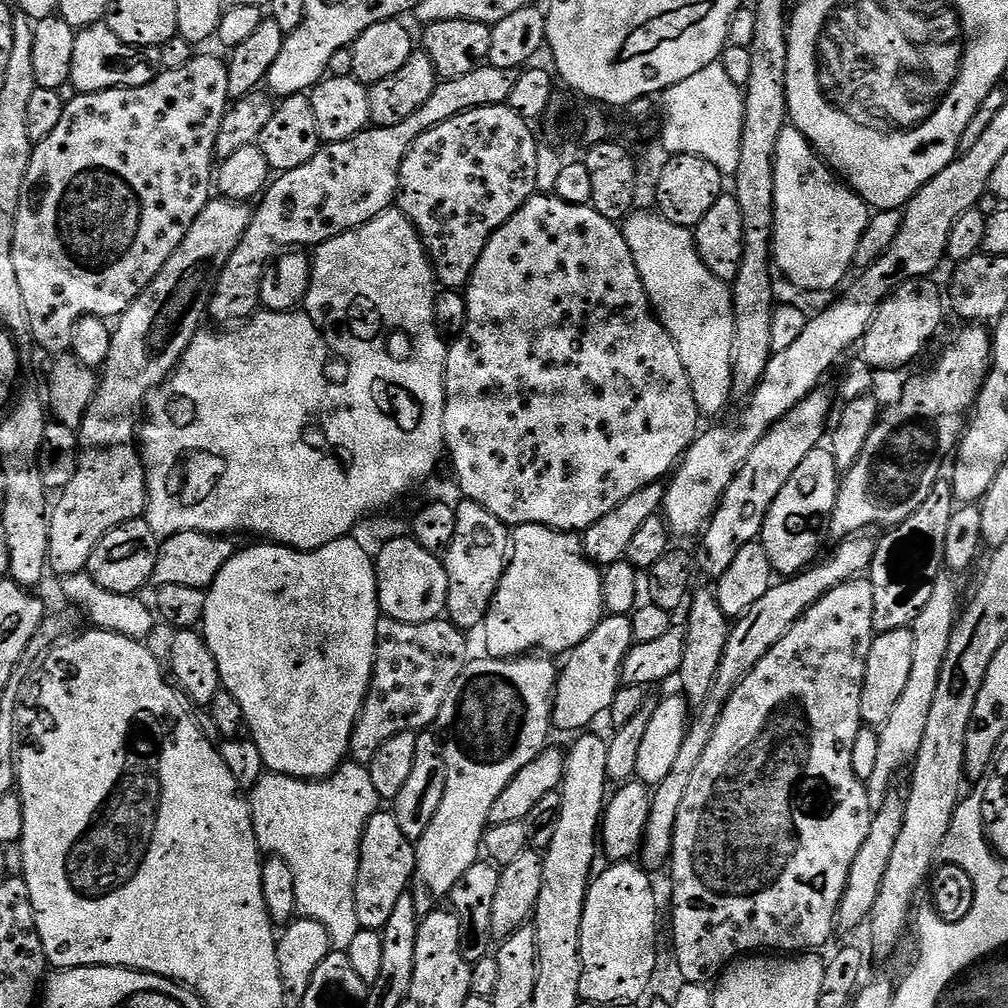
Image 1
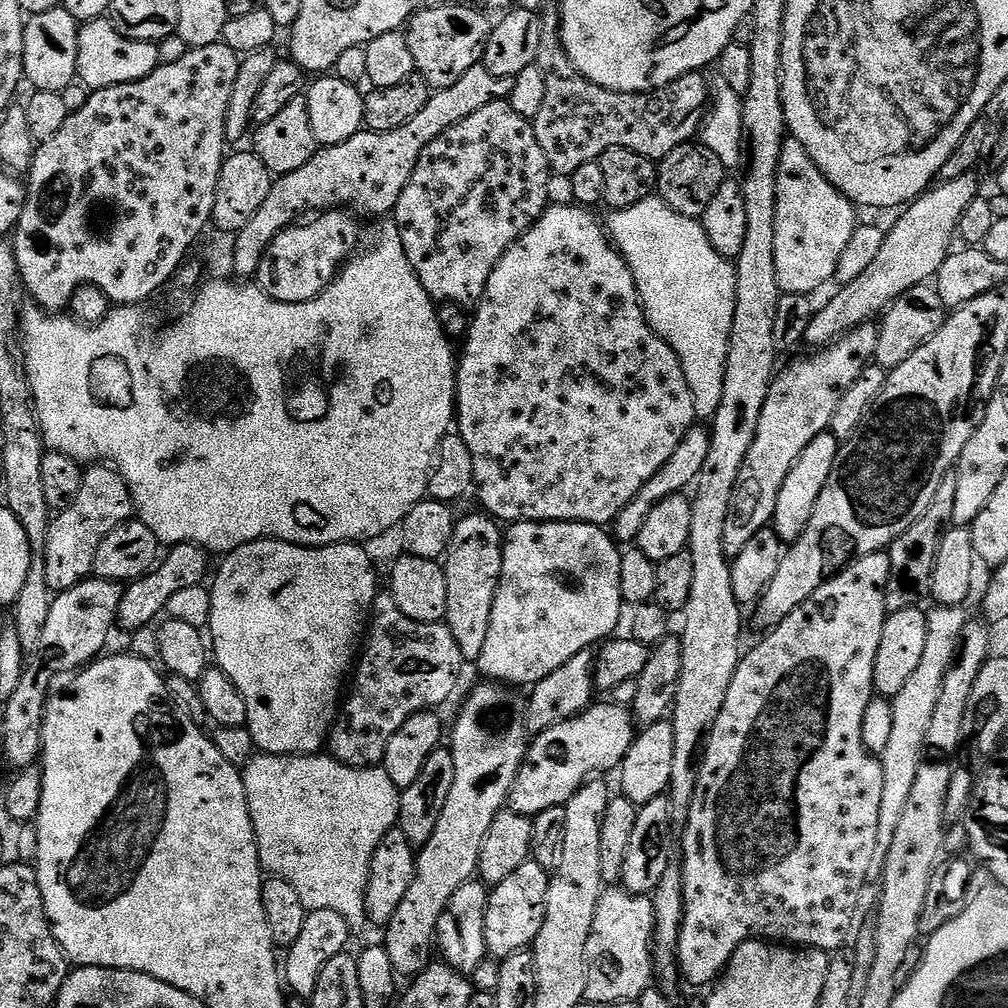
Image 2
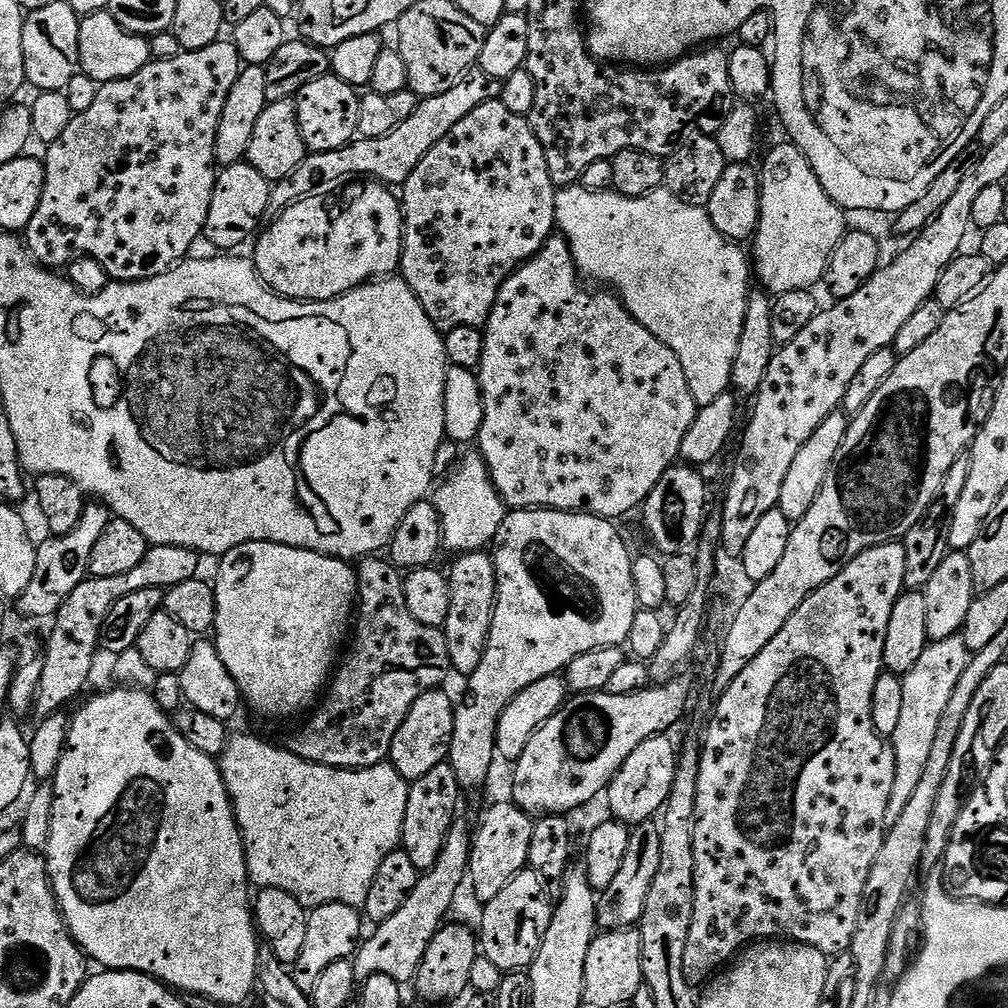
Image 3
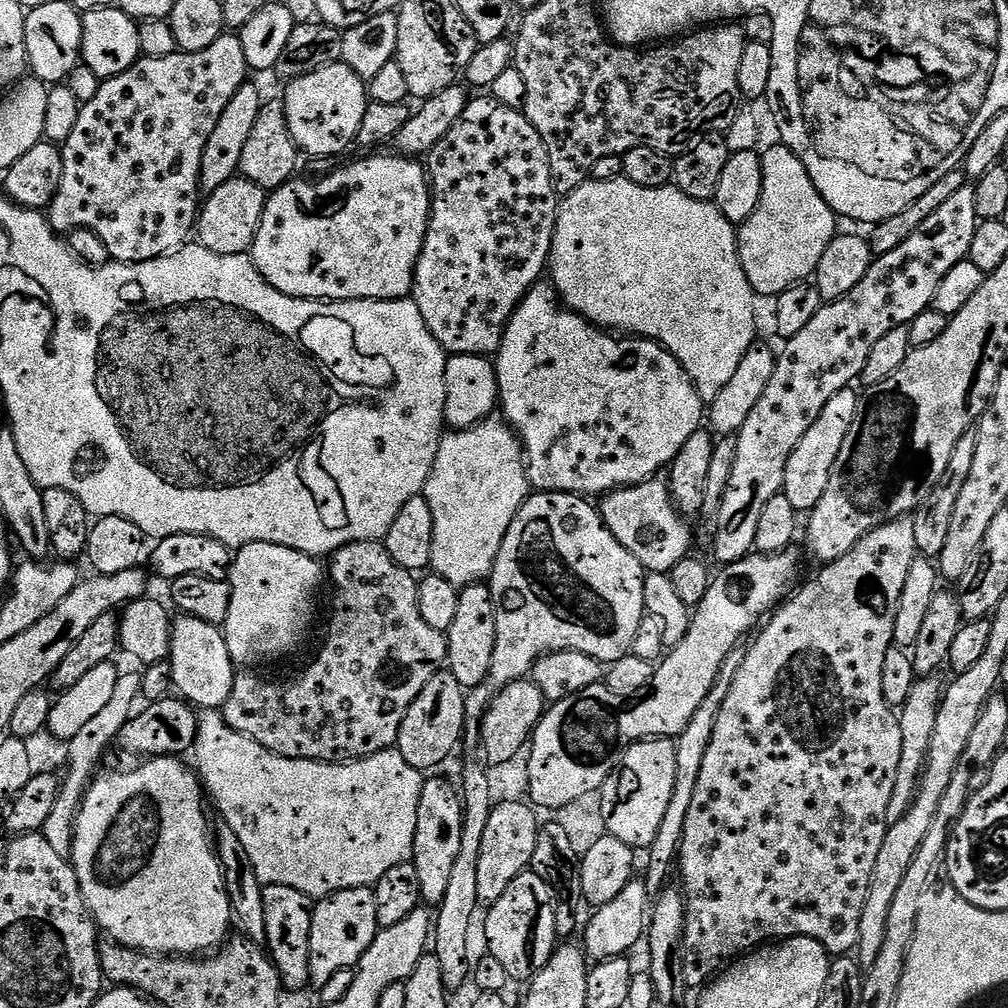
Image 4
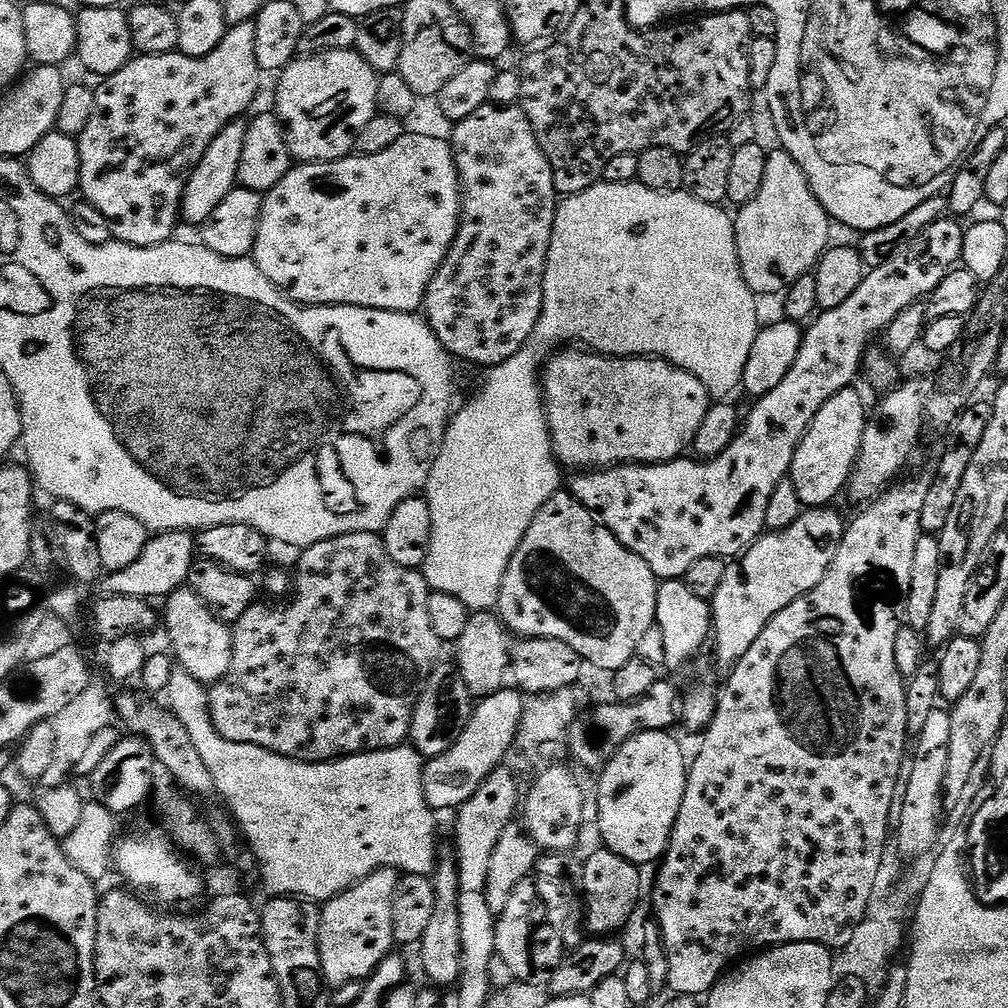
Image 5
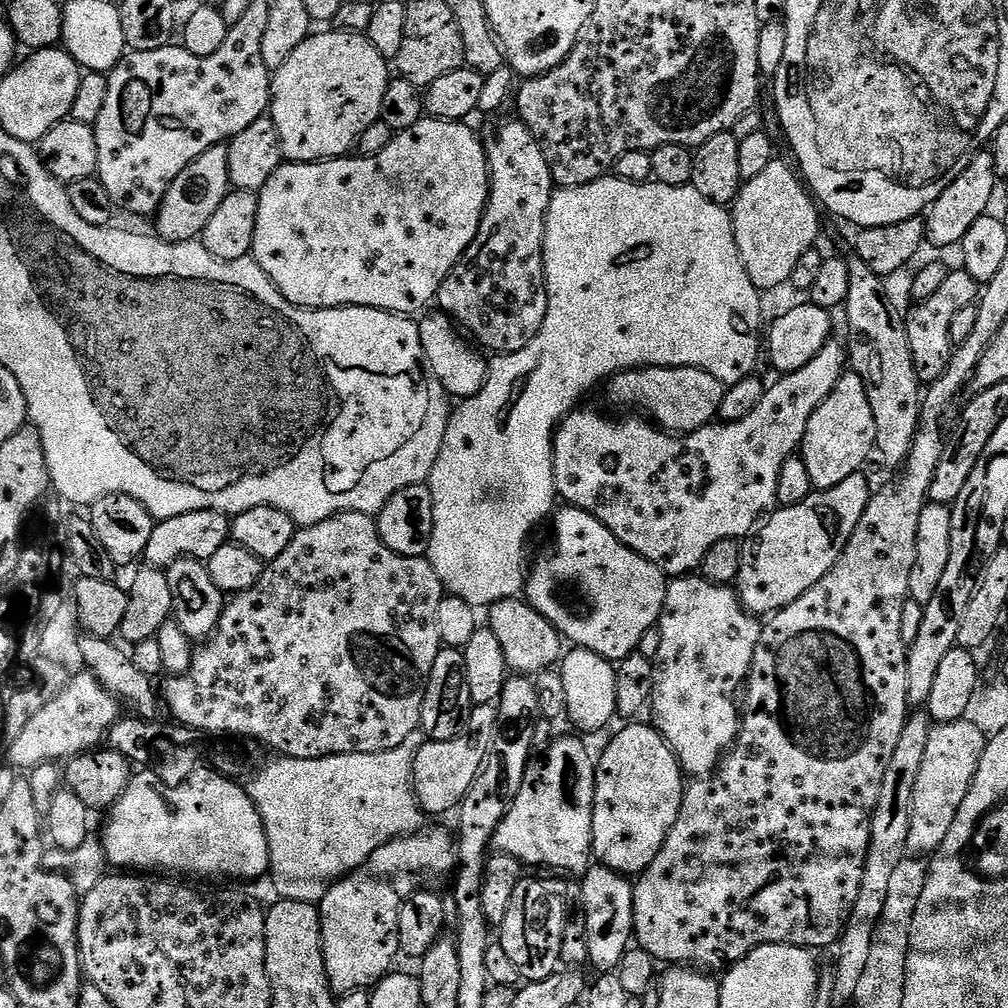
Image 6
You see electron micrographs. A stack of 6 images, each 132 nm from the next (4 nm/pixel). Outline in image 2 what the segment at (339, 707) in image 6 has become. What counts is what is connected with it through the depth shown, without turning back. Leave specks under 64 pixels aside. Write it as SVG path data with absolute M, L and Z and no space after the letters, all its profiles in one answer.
M390 594L377 595L370 613L370 627L367 629L366 639L354 664L354 675L350 680L352 693L349 696L347 693L332 727L328 730L326 748L332 759L351 768L374 768L383 765L390 738L398 734L401 726L415 712L439 709L439 704L444 704L451 698L452 691L456 688L456 671L459 670L460 664L462 665L462 657L447 623L419 624L408 620L406 614L398 610Z

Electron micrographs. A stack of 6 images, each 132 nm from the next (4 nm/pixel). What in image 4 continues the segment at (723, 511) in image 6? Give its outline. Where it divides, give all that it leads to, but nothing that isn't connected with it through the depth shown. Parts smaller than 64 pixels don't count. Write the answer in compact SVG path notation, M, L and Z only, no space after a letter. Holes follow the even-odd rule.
M965 186L939 210L934 210L898 250L875 257L866 278L862 278L850 294L825 303L818 314L814 314L814 319L783 345L784 353L779 353L774 378L770 378L762 402L750 410L750 418L746 418L734 440L736 457L732 460L728 493L724 496L728 528L722 529L716 540L721 565L734 564L753 551L762 509L770 498L781 495L786 462L790 462L794 446L798 446L806 430L818 422L818 414L822 414L826 402L860 380L875 344L885 334L890 334L890 330L911 324L918 314L931 308L942 278L946 278L946 273L958 266L958 262L968 259L977 223L974 187ZM664 478L643 480L642 483L630 484L627 488L617 488L615 492L607 493L599 501L598 507L600 517L604 519L604 525L610 530L610 534L614 534L614 538L618 538L618 542L622 542L622 546L626 546L626 550L630 550L630 554L638 558L638 562L645 570L668 574L674 566L678 566L678 562L689 559L692 532L688 529L689 521L682 515L674 499L669 481L660 479Z

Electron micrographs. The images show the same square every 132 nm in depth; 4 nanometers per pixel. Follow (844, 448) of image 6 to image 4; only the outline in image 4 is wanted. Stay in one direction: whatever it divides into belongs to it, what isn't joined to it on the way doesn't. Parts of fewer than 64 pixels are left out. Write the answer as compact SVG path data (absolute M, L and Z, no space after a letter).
M855 387L842 390L826 402L822 414L818 414L818 422L806 430L802 442L794 446L794 454L790 454L790 462L786 462L786 478L782 495L790 498L794 510L798 514L811 513L812 509L822 502L822 494L826 494L826 486L830 486L830 478L834 466L838 462L838 454L842 454L842 446L846 442L846 434L850 434L850 426L854 426L854 418L858 414L862 400Z

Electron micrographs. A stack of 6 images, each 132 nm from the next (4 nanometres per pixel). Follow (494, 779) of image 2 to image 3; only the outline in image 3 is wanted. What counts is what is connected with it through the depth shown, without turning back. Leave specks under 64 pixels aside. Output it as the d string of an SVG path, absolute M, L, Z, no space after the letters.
M464 818L457 819L446 838L446 846L442 846L438 862L434 862L432 869L421 875L418 886L410 890L410 898L406 898L406 903L400 907L398 914L375 925L376 933L359 945L354 957L357 981L367 982L377 972L401 982L415 981L418 966L422 966L422 958L426 958L426 946L430 946L436 931L449 919L448 911L456 900L456 891L463 884L465 887L473 835L470 824L468 828Z

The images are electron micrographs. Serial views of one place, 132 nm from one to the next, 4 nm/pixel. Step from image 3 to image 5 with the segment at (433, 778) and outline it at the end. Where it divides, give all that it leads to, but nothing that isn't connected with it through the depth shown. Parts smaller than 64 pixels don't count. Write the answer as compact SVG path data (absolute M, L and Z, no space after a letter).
M451 847L439 849L436 869L432 872L430 879L434 886L434 914L431 915L430 922L426 925L426 934L422 934L418 945L420 964L428 975L429 985L440 990L448 990L459 981L460 955L462 954L460 945L462 934L458 926L458 866L456 853Z

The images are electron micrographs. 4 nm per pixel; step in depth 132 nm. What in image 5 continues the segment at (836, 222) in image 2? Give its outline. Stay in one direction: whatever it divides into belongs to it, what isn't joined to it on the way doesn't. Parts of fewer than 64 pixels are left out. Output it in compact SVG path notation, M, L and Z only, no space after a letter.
M783 150L769 151L766 158L766 178L762 178L762 187L758 189L758 194L754 194L754 198L750 202L746 202L737 212L740 213L735 213L734 223L736 226L736 249L740 259L742 278L746 278L746 286L750 286L750 290L756 293L757 297L764 298L764 296L776 295L779 297L787 292L790 286L794 286L794 282L798 282L798 278L809 275L815 269L816 263L820 260L820 255L830 246L828 235L831 234L832 228L834 229L833 221L822 206L822 202L818 202L818 198L814 198L814 194L810 190L810 182L806 182L806 174L802 174L802 166L798 166L798 162L794 162L794 158L790 158L790 154Z

